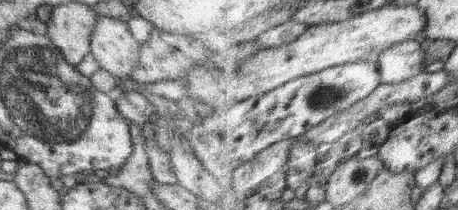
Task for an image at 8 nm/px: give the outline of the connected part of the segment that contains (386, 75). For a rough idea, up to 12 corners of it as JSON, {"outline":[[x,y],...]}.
{"outline":[[422,41],[396,44],[376,59],[385,84],[402,83],[428,66]]}

